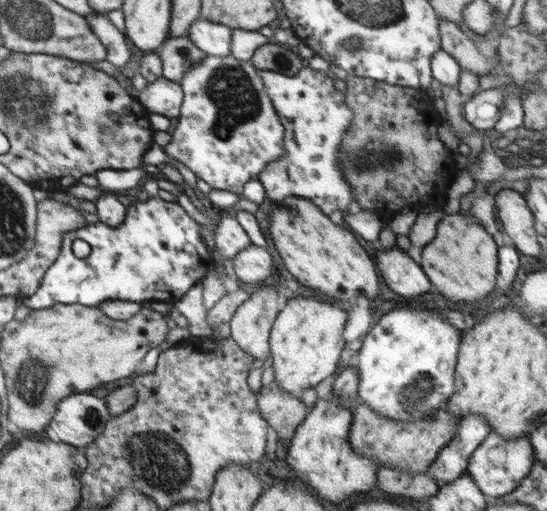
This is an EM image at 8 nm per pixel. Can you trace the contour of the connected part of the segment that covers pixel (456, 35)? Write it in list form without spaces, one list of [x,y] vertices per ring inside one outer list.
[[[439,19],[440,49],[446,51],[461,70],[470,71],[477,77],[491,75],[494,65],[499,63],[497,56],[493,54],[490,59],[487,58],[455,24]]]

